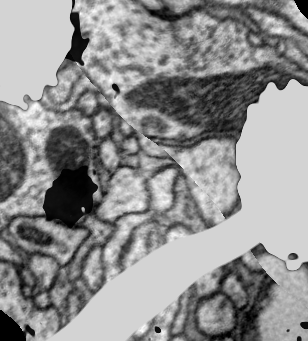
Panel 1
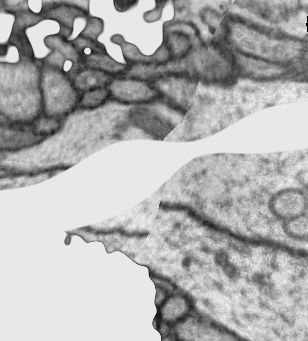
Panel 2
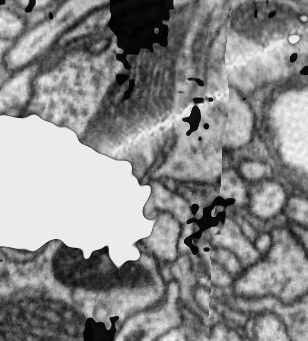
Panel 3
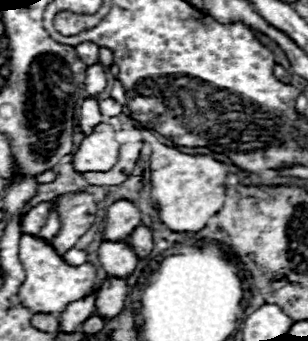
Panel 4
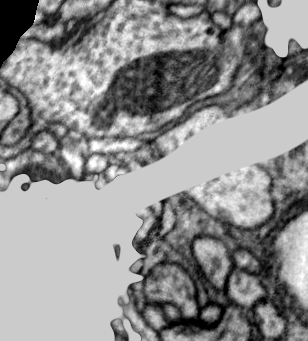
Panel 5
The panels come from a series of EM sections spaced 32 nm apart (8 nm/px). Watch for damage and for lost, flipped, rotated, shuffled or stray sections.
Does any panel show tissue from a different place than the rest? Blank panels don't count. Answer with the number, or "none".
2

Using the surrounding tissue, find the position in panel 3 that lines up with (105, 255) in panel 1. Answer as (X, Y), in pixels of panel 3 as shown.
(201, 282)

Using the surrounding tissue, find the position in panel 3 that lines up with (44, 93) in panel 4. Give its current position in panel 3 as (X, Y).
(92, 273)

